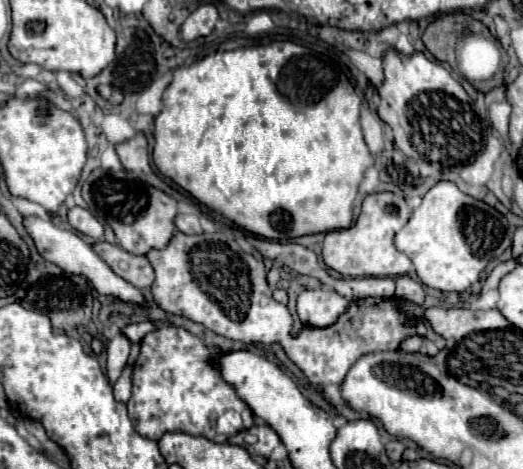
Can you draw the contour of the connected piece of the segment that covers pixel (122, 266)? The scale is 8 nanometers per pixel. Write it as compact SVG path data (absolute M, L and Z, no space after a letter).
M95 243L93 249L105 259L105 263L133 287L151 287L155 275L149 259L145 255L133 255L111 243Z

